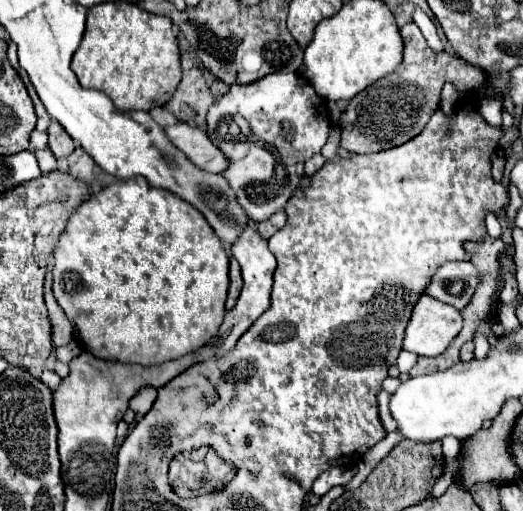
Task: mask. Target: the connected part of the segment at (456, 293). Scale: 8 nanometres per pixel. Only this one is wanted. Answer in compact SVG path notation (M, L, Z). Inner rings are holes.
M454 261L442 265L436 271L426 293L462 311L470 303L476 287L478 287L478 269L474 269L470 261Z

